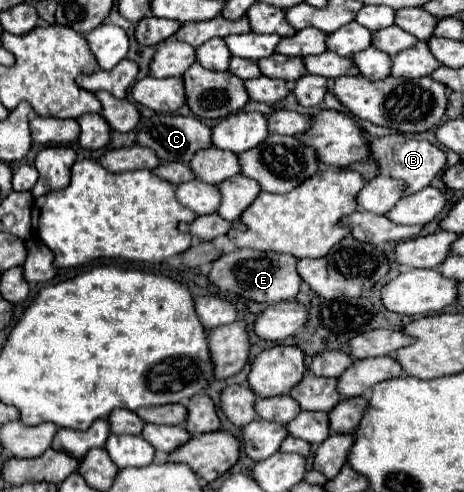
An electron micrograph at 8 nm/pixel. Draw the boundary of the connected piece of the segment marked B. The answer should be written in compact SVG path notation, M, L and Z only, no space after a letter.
M393 132L389 136L377 136L369 142L369 146L371 146L371 158L377 162L379 172L405 182L405 186L407 186L405 196L411 196L413 192L429 186L429 182L441 172L441 168L445 166L445 160L447 160L445 152L439 146L429 144L427 140L411 138L401 132Z

